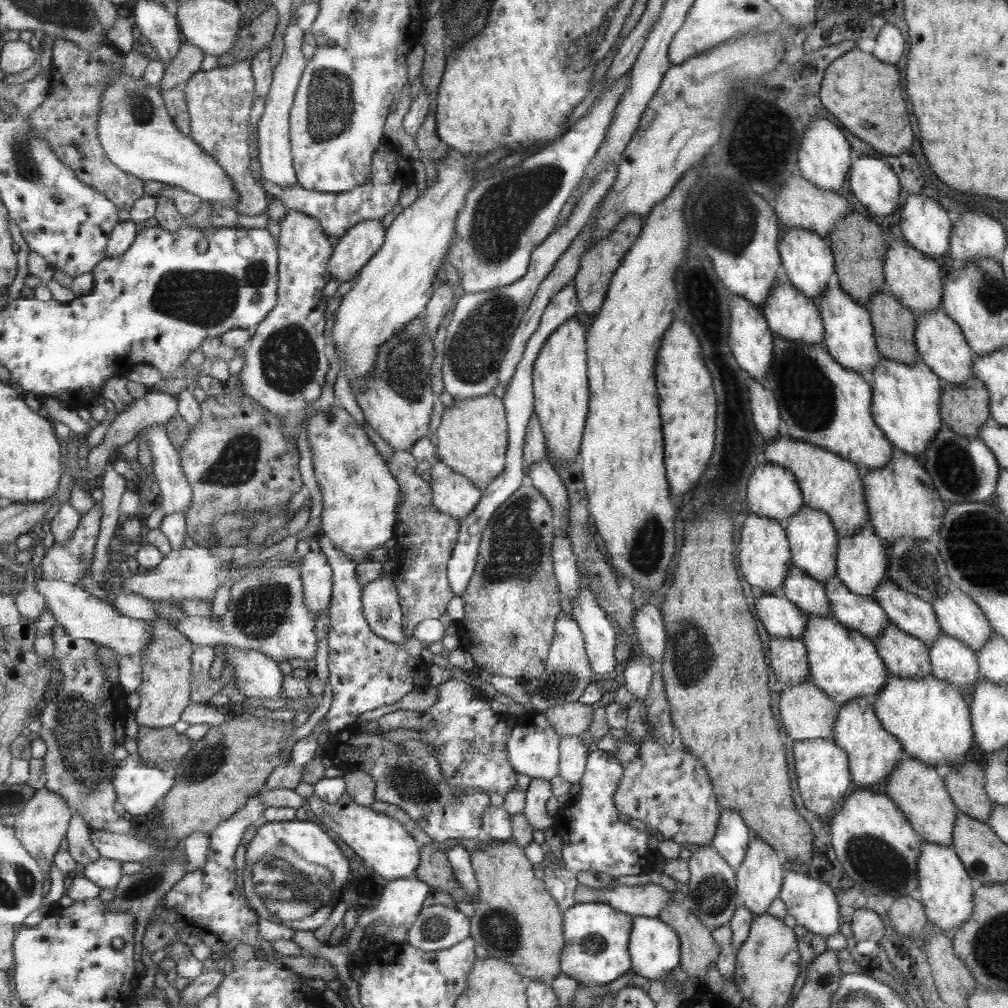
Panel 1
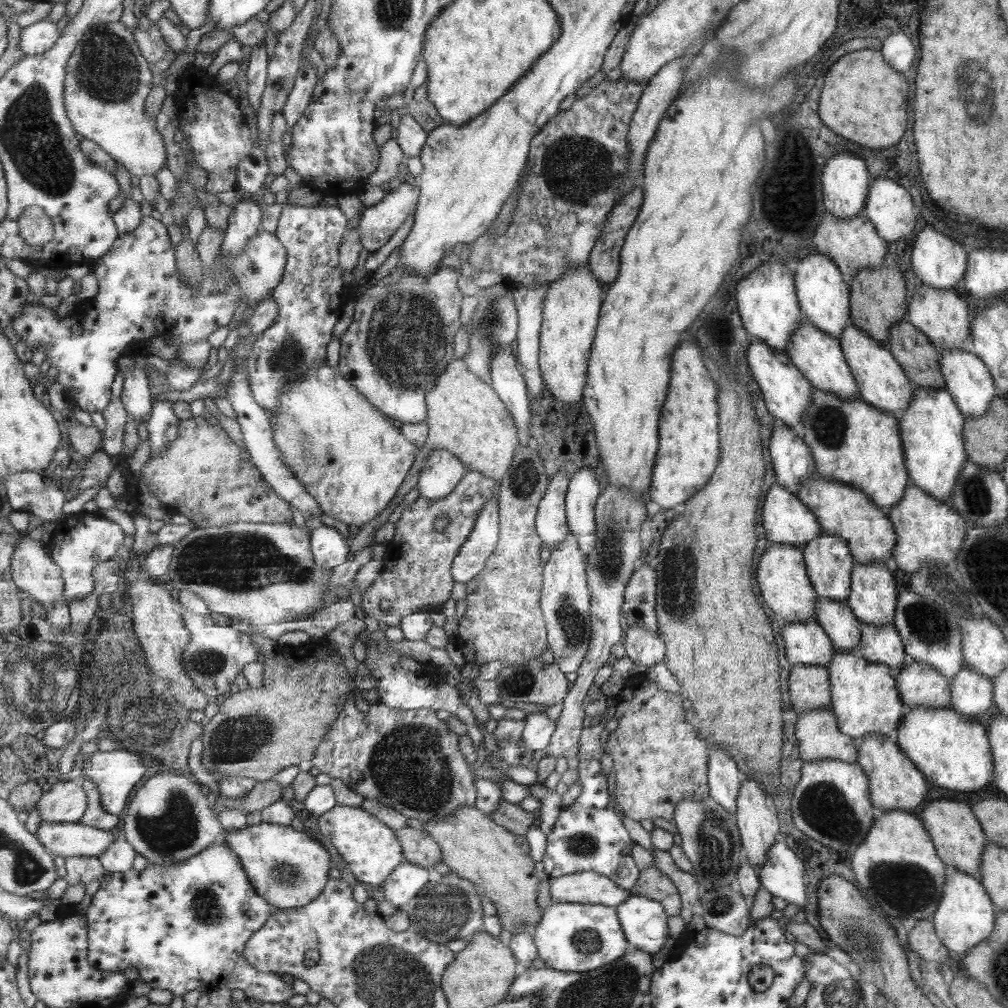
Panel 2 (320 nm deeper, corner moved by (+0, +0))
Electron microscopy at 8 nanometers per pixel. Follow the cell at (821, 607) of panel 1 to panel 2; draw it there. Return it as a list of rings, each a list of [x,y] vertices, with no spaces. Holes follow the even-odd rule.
[[[816,597],[817,622],[826,632],[835,653],[852,652],[860,642],[860,622],[846,603]]]

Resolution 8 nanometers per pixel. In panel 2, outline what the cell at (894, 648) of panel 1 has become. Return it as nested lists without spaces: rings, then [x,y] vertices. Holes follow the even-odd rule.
[[[911,660],[894,677],[900,698],[910,709],[918,706],[950,706],[949,680],[928,664]]]

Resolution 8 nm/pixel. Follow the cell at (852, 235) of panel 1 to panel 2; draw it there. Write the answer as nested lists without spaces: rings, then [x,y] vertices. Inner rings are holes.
[[[887,265],[862,268],[855,273],[849,284],[849,310],[851,322],[849,324],[859,327],[865,334],[871,335],[877,342],[887,344],[890,329],[898,321],[903,320],[905,314],[905,282],[897,268]]]

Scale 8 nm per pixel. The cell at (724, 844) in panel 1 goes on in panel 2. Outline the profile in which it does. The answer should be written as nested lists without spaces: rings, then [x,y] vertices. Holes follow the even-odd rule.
[[[713,747],[708,762],[708,794],[727,812],[736,809],[736,796],[744,774],[726,750]]]

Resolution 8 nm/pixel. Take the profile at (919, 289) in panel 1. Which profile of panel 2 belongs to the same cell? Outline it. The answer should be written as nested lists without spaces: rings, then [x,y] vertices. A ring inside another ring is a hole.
[[[918,283],[915,289],[909,301],[906,322],[922,331],[930,339],[932,345],[940,351],[962,349],[964,342],[968,340],[971,318],[969,318],[965,302],[957,296],[955,288],[937,290],[931,286]]]

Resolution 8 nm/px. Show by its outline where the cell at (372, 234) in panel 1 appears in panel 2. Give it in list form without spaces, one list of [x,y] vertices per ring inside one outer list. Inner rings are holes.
[[[418,181],[401,183],[385,200],[364,208],[358,226],[369,254],[383,248],[410,216],[416,216],[421,193]]]

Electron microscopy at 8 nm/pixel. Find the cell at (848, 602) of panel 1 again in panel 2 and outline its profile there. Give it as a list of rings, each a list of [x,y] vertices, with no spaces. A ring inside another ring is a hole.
[[[860,623],[860,642],[853,653],[871,663],[884,663],[891,672],[899,673],[904,667],[905,652],[899,640],[899,633],[892,624],[871,626]]]

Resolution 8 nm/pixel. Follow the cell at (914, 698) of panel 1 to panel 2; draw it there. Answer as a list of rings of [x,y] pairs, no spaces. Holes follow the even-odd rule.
[[[949,707],[911,708],[892,737],[935,788],[967,794],[987,789],[995,777],[988,733],[975,719]]]

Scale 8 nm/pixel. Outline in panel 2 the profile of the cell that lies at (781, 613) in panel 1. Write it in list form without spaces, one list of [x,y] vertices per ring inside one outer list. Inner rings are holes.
[[[817,622],[781,623],[781,630],[788,662],[827,668],[835,648],[827,632]]]

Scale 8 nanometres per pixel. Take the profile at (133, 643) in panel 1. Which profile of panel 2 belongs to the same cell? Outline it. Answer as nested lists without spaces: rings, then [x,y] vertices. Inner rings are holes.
[[[26,534],[21,546],[17,546],[12,568],[17,587],[42,602],[49,611],[55,602],[63,601],[63,572],[40,541],[31,540]]]

